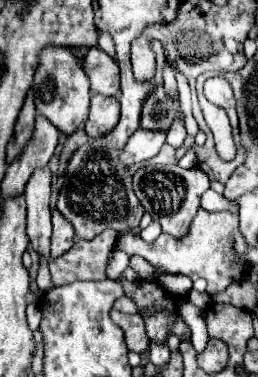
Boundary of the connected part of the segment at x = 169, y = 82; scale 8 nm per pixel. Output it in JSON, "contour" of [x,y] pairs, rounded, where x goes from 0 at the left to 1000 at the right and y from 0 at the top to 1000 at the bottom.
{"contour":[[[640,167],[632,180],[632,215],[643,244],[651,244],[667,260],[682,260],[682,255],[690,255],[682,207],[674,207],[674,191],[667,191],[667,178],[651,167]]]}

